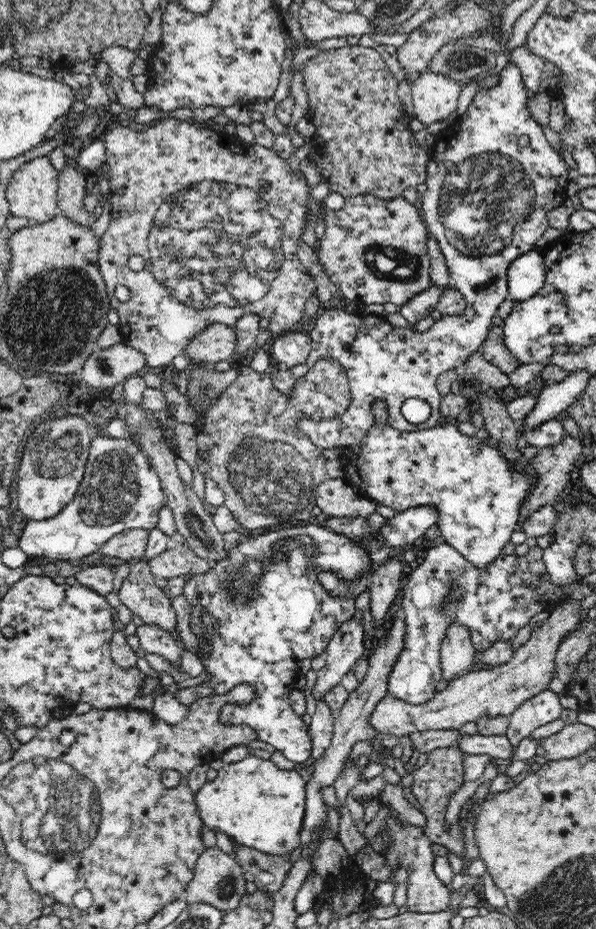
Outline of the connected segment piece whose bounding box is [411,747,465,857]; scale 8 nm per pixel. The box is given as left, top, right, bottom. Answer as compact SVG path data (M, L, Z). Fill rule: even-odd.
M458 747L439 748L433 750L428 755L426 764L423 764L414 773L414 783L411 785L414 796L418 798L418 802L422 804L422 813L426 816L427 824L423 833L430 840L430 843L445 846L454 854L462 857L465 851L462 836L462 830L458 825L454 825L452 830L446 830L446 822L444 815L446 806L448 806L448 796L452 792L456 792L462 784L462 774L464 774L464 765L462 765L462 750Z

